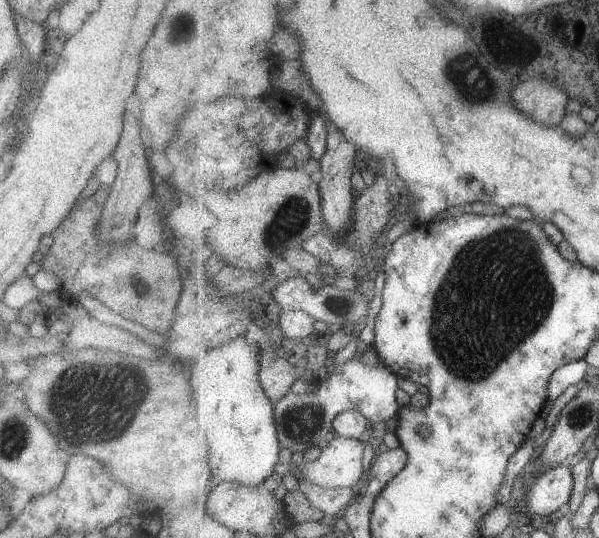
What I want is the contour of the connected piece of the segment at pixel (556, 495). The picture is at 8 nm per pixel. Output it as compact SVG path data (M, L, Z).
M567 463L546 471L544 474L528 479L532 484L530 496L527 498L527 510L535 516L554 514L564 504L569 504L575 490L574 468Z

